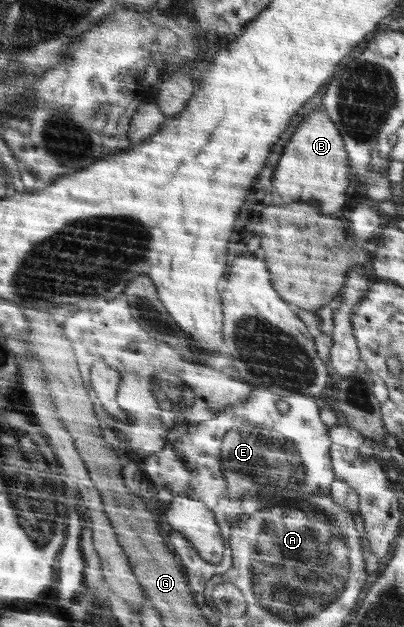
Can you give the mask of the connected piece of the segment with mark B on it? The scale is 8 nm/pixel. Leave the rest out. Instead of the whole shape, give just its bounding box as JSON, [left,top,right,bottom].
[272,111,350,214]

